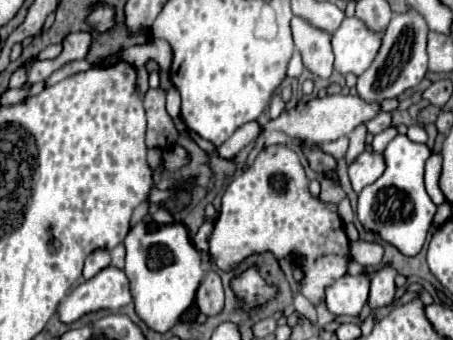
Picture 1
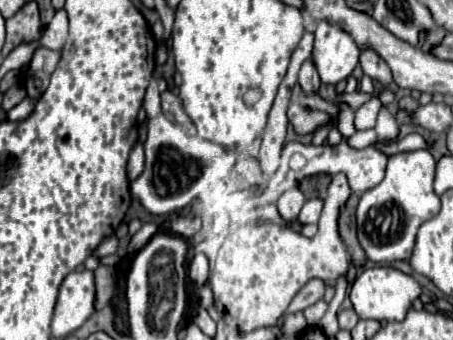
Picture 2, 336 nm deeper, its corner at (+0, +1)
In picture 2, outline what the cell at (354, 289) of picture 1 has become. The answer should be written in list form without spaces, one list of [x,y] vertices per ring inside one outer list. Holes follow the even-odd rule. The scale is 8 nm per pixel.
[[[371,267],[365,269],[351,285],[349,299],[353,303],[355,313],[359,319],[377,319],[377,321],[403,321],[407,309],[411,303],[421,295],[419,283],[411,277],[405,275],[403,271],[397,271],[393,267]]]

